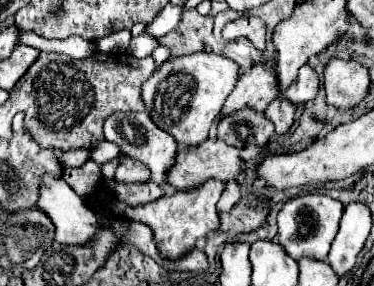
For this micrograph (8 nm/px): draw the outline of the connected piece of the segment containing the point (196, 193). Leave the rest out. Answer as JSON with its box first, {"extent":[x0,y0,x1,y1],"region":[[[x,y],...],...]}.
{"extent":[110,180,224,260],"region":[[[210,180],[210,182],[204,182],[196,190],[174,192],[156,202],[148,202],[144,206],[136,206],[136,208],[124,206],[124,202],[114,200],[110,204],[110,212],[116,216],[122,216],[122,218],[128,218],[128,220],[148,224],[154,232],[154,240],[156,240],[160,256],[168,258],[168,260],[180,260],[196,246],[198,238],[204,238],[208,232],[218,230],[220,218],[216,212],[216,202],[220,200],[222,192],[224,192],[224,184],[220,180],[214,180],[214,182]]]}

